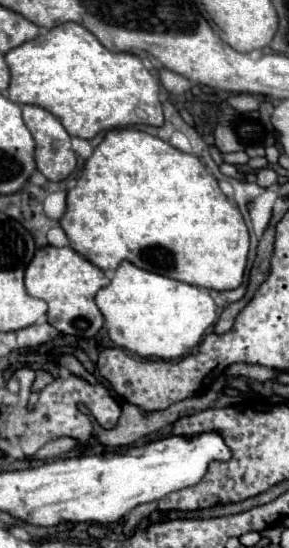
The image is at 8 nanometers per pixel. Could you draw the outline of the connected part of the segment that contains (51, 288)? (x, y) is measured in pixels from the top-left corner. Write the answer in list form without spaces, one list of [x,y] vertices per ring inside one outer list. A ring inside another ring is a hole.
[[[55,246],[39,248],[25,270],[27,294],[31,294],[33,298],[45,300],[49,306],[47,320],[59,332],[69,334],[69,336],[91,338],[101,330],[103,314],[99,312],[99,308],[95,304],[95,294],[103,286],[107,286],[107,282],[109,282],[109,278],[101,268],[87,262],[83,256],[79,256],[69,246],[65,246],[65,248],[55,248]]]

